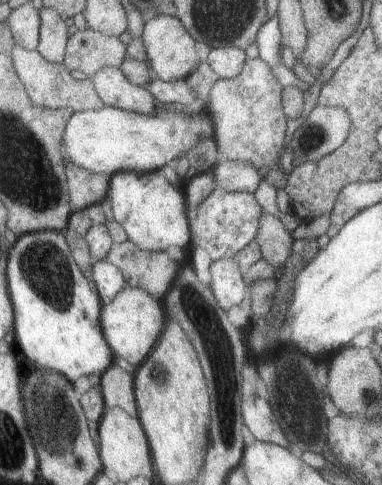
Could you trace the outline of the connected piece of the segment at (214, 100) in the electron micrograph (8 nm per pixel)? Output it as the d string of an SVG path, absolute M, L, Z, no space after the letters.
M255 58L255 60L245 60L239 76L231 80L217 80L211 86L209 104L205 106L209 116L213 118L215 126L213 142L217 144L219 160L249 162L257 170L261 166L269 166L269 174L265 176L265 180L275 190L283 190L287 186L287 176L281 174L281 170L277 168L279 162L275 162L277 152L283 148L285 122L287 122L287 116L283 114L281 106L281 92L283 86L277 82L271 66Z

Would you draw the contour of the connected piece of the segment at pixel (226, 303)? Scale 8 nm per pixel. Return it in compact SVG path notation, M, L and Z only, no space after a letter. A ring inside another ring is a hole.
M217 260L209 266L211 272L211 290L219 306L227 312L241 304L241 300L249 294L249 286L243 282L243 268L231 260Z

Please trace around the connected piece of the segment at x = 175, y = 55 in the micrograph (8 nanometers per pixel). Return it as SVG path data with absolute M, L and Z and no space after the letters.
M155 16L145 20L143 26L143 44L149 58L149 68L163 82L187 80L199 68L199 56L195 54L195 38L183 28L183 22L175 16Z

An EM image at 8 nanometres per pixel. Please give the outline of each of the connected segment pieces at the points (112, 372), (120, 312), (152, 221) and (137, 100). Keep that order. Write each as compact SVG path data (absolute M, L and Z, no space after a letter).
M113 364L101 378L101 388L105 394L105 402L109 408L123 408L131 412L131 416L139 418L139 402L137 402L137 382L135 374L129 374L121 366Z
M127 286L111 302L111 306L103 308L103 328L107 332L107 342L115 350L115 358L123 358L135 368L139 368L145 362L145 358L151 354L151 348L163 330L161 304L143 288Z
M119 172L111 180L109 198L113 204L113 216L129 234L129 240L139 244L145 252L151 250L169 250L169 248L185 248L189 244L189 228L185 216L185 202L181 192L177 192L165 178L147 172Z
M103 68L91 80L99 96L111 108L131 110L139 114L153 114L157 108L155 98L143 86L133 84L123 68Z

